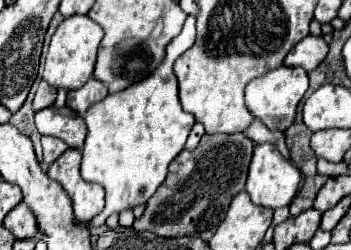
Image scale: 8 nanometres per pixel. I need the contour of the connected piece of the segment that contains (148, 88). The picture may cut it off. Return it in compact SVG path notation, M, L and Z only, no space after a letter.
M187 16L181 34L167 44L163 62L149 76L117 94L109 94L105 100L87 110L87 138L83 144L81 176L87 182L103 184L106 194L103 212L87 226L101 226L109 214L145 204L165 180L171 160L183 150L195 118L179 104L179 88L173 74L173 64L193 44L195 18Z

